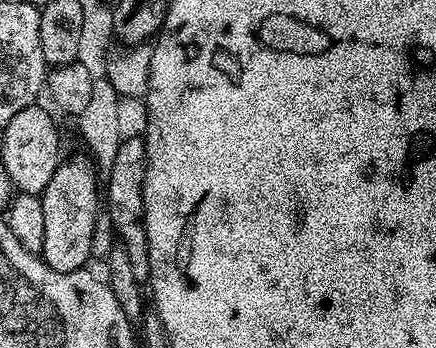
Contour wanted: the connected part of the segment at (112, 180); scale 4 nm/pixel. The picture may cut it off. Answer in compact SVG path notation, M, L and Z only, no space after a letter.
M144 137L126 138L115 152L114 163L106 179L106 209L110 212L115 239L126 250L134 278L147 281L150 254L146 242L146 222L144 221L144 183L146 182L146 146Z

